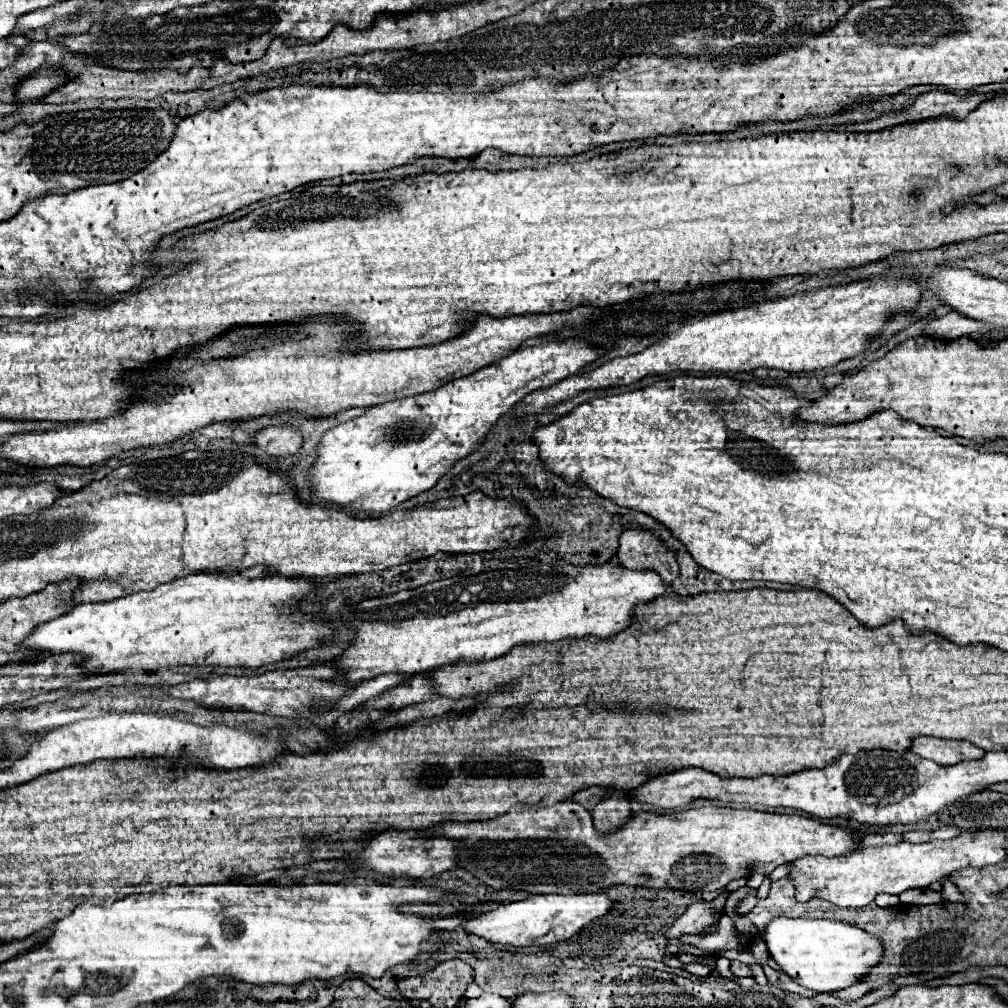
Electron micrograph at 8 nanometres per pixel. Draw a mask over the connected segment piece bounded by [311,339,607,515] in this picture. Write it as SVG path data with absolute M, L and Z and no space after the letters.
M577 339L541 341L537 345L519 347L497 363L491 363L463 379L455 379L453 383L445 383L435 391L375 405L369 409L367 415L345 421L323 435L317 447L319 457L311 469L313 495L321 501L361 509L371 515L387 513L399 503L423 491L429 491L459 459L471 455L471 451L477 451L497 419L507 415L515 407L515 403L519 403L519 399L523 399L531 391L551 387L569 375L577 375L585 365L593 363L605 351L605 347L595 347Z

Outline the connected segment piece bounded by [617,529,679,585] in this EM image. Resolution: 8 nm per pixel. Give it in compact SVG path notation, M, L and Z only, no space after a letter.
M643 529L623 531L617 557L619 563L623 563L623 567L631 567L633 571L653 569L655 573L659 573L663 583L673 585L673 581L679 575L675 553L667 551L665 545L651 531Z

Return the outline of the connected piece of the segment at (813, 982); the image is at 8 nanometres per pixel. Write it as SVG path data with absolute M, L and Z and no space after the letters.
M779 919L767 927L763 941L777 965L799 985L813 991L839 991L859 983L883 959L883 943L851 923L833 919Z

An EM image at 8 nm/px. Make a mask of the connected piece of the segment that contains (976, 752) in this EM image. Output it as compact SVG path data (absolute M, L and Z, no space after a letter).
M917 737L911 745L911 751L939 765L955 765L959 761L981 759L985 755L983 749L975 747L969 741L949 741L939 737Z

